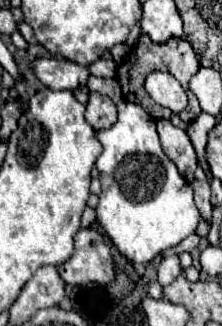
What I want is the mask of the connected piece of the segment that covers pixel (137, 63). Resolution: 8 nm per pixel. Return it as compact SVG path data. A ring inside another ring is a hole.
M141 34L139 44L137 44L137 48L135 48L135 52L133 52L133 58L131 58L129 62L123 62L123 64L117 68L117 82L121 84L121 88L123 88L123 98L125 98L127 102L135 102L135 104L143 106L143 108L151 114L151 118L155 118L155 120L161 120L161 118L171 120L173 112L171 112L169 108L161 108L161 106L147 94L147 90L145 90L145 78L147 78L147 74L153 72L153 70L161 70L161 72L173 74L173 76L181 82L181 86L185 88L185 92L189 94L189 106L187 106L187 110L183 110L183 112L179 114L179 118L181 118L183 122L193 122L193 120L201 114L201 108L199 108L199 102L197 102L195 94L189 90L189 80L191 80L191 76L193 76L199 68L201 68L199 56L197 56L197 52L193 50L193 46L191 46L187 40L183 40L183 38L171 38L171 40L163 42L163 44L155 44L147 34Z

